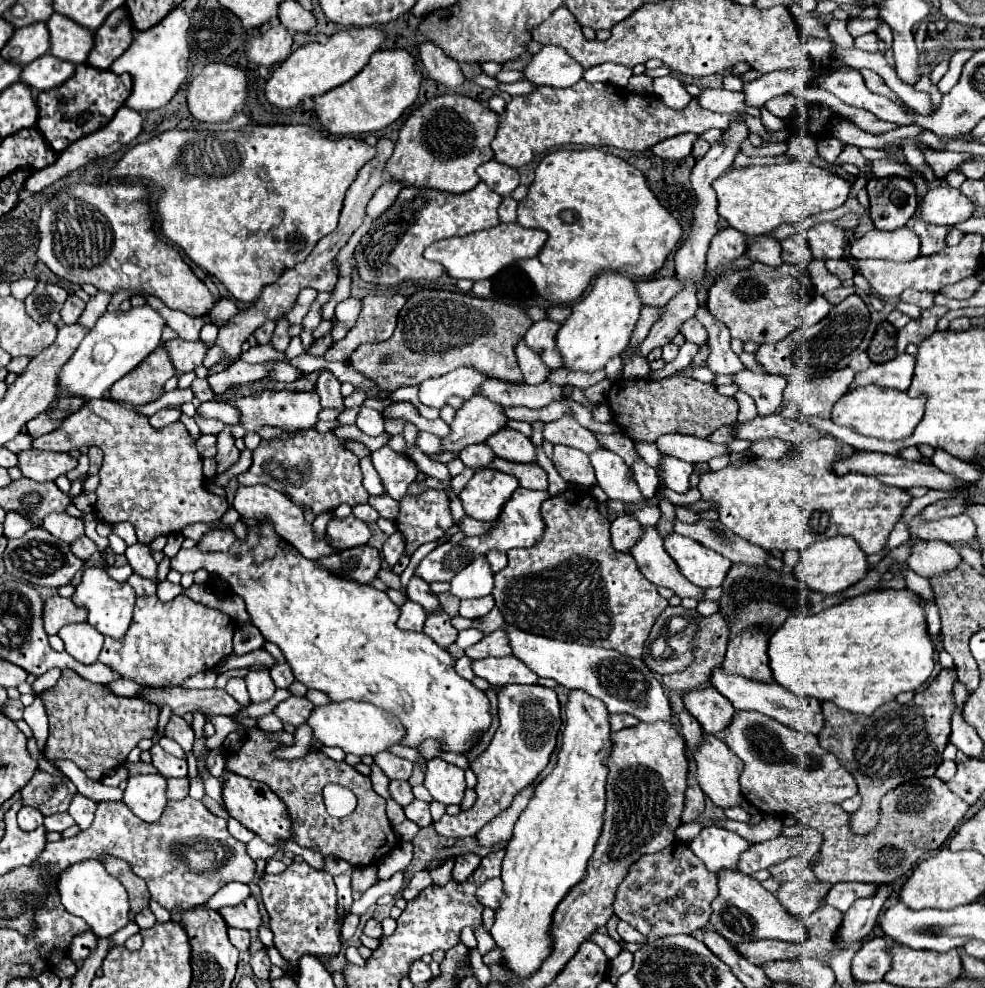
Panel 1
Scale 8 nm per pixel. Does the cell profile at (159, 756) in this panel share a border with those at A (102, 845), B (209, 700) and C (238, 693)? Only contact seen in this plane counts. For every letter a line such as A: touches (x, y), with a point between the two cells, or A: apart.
A: apart
B: apart
C: apart

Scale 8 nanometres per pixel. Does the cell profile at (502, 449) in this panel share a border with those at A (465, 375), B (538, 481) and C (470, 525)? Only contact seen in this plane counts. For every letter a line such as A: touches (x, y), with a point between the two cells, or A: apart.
A: apart
B: touches (514, 461)
C: apart

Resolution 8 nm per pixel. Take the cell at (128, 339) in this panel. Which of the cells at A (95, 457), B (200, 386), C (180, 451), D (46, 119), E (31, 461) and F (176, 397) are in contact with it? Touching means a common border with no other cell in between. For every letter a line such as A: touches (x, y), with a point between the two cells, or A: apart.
A: apart
B: apart
C: touches (95, 399)
D: apart
E: apart
F: apart

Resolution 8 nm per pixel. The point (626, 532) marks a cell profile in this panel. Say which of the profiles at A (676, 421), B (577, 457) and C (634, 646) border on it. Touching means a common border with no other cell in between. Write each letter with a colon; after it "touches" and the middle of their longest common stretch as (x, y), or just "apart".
A: apart
B: apart
C: touches (612, 543)

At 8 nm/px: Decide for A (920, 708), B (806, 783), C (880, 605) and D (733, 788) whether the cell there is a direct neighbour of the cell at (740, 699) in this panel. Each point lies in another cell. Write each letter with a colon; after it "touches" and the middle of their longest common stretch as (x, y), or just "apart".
A: touches (824, 719)
B: touches (778, 721)
C: touches (798, 694)
D: apart

